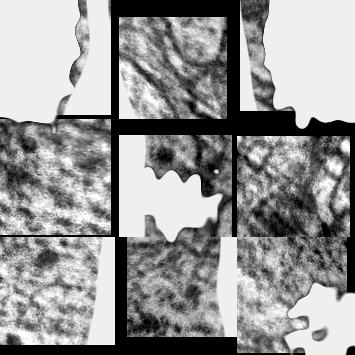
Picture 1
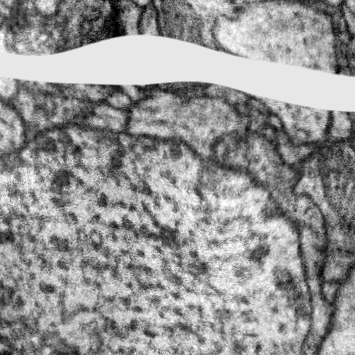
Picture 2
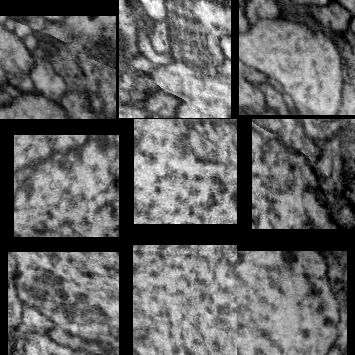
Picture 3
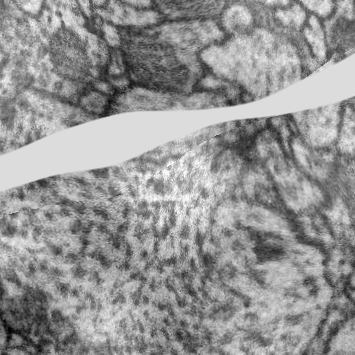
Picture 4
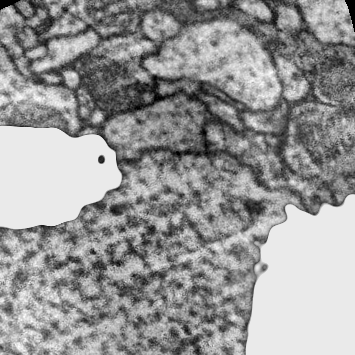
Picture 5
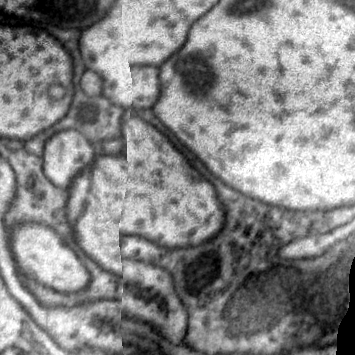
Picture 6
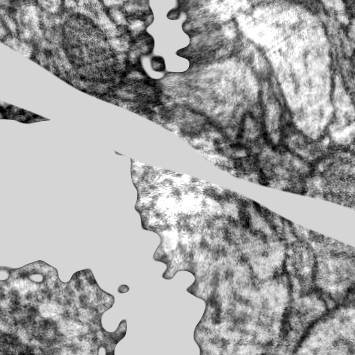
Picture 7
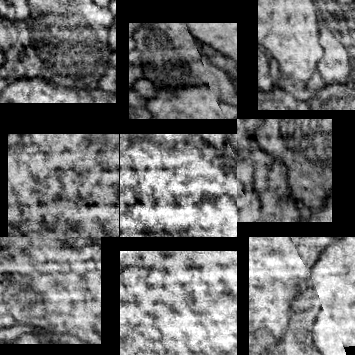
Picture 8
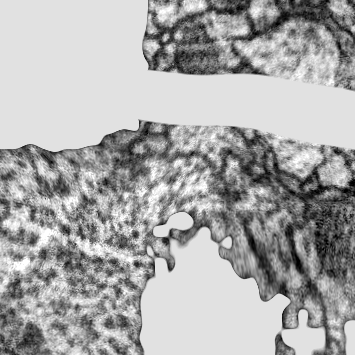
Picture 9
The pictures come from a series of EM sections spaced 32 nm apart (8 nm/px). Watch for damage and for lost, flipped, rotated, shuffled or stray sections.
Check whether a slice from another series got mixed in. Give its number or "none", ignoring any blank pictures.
6

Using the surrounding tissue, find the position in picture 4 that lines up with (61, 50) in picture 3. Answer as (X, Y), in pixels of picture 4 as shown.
(4, 20)

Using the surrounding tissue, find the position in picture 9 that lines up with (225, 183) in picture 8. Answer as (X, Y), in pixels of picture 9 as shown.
(217, 197)

